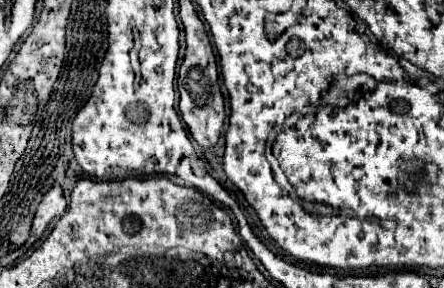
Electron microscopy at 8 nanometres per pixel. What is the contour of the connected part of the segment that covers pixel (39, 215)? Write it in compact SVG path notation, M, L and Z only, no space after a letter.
M53 183L49 187L49 191L43 195L37 211L35 211L35 217L33 217L33 225L31 225L31 237L29 241L21 247L23 253L29 251L29 247L43 235L43 231L47 229L47 225L51 223L51 219L55 219L57 215L63 215L67 209L67 201L63 197L63 190L57 183Z

